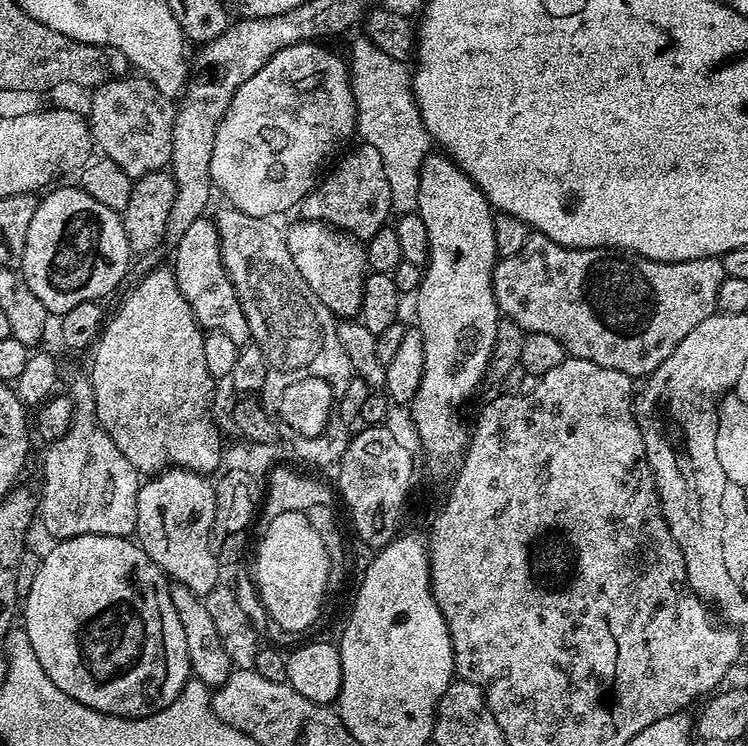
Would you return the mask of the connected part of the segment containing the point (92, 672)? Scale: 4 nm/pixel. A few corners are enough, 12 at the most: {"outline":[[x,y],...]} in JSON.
{"outline":[[123,536],[43,553],[22,627],[69,700],[134,721],[190,679]]}

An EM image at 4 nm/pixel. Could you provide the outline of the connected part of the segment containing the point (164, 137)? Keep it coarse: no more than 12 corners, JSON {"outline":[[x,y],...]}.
{"outline":[[109,78],[86,119],[105,160],[169,167],[178,111],[143,78]]}

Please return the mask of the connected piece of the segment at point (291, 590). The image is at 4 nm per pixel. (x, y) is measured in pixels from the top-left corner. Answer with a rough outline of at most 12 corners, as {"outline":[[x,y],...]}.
{"outline":[[303,512],[263,525],[254,581],[269,621],[304,632],[328,555]]}

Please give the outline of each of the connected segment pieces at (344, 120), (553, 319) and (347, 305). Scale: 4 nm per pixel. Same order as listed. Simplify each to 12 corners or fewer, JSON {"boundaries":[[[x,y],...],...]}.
{"boundaries":[[[278,50],[216,128],[212,183],[280,218],[356,132],[348,65]],[[540,232],[492,299],[569,357],[647,378],[714,315],[719,256]],[[319,218],[284,232],[310,290],[337,318],[360,314],[365,245]]]}

